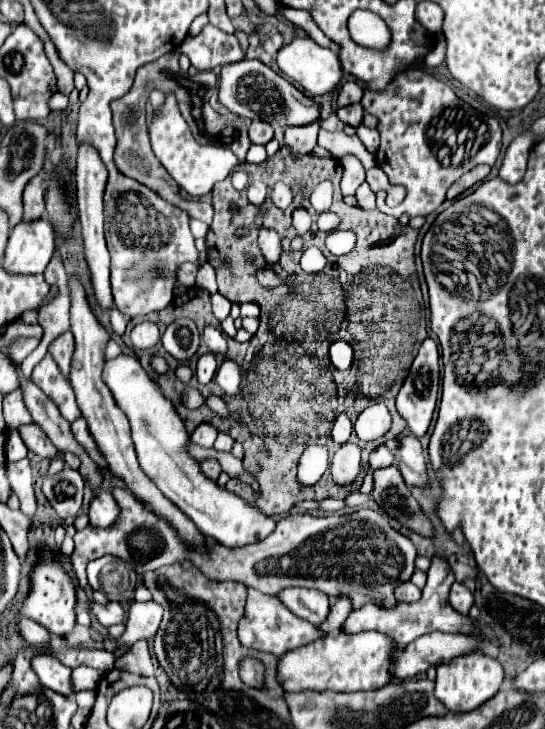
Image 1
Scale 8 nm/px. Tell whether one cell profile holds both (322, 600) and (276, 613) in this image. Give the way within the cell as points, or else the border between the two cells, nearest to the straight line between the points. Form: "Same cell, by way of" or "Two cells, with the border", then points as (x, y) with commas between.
Two cells, with the border (276, 596), (298, 618), (320, 626)

